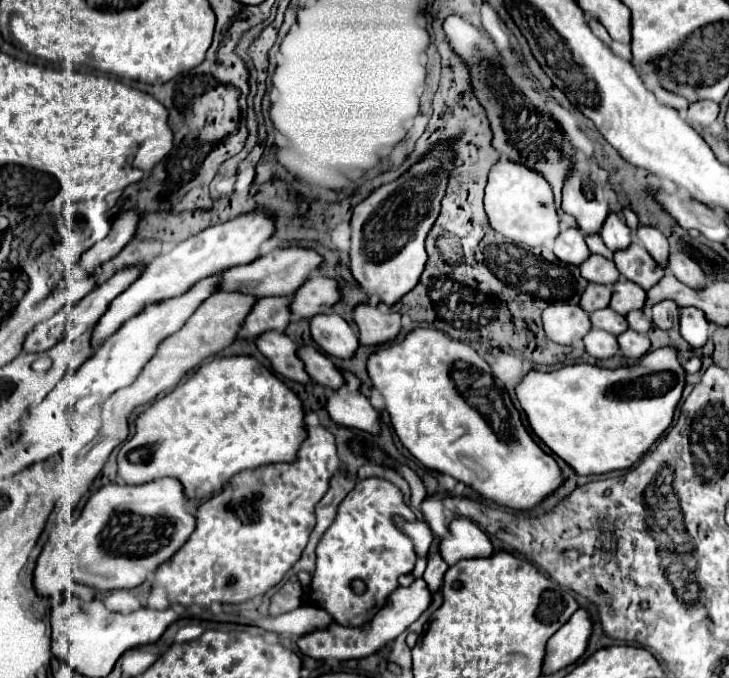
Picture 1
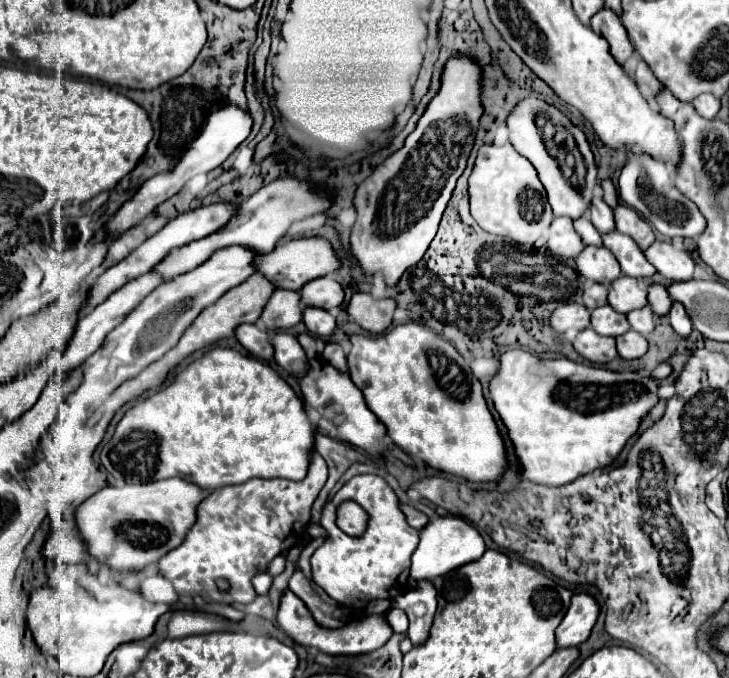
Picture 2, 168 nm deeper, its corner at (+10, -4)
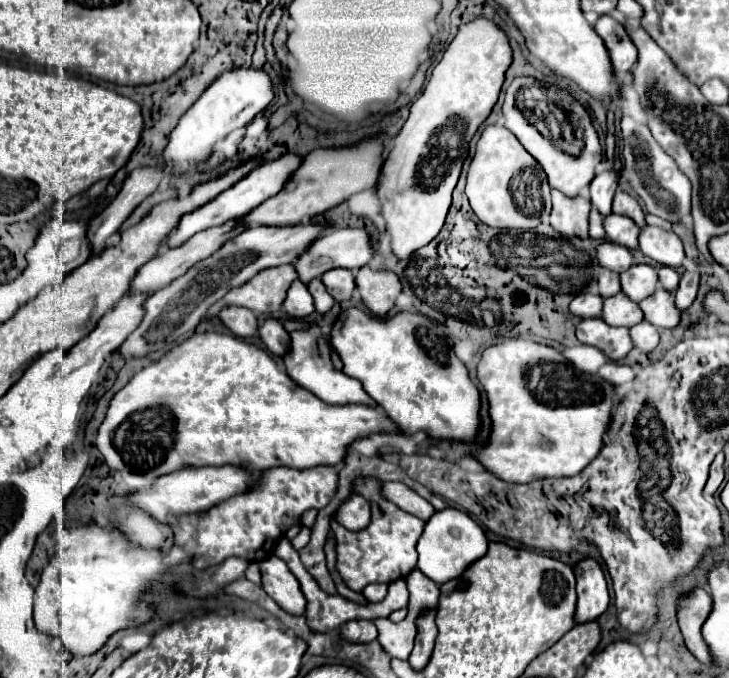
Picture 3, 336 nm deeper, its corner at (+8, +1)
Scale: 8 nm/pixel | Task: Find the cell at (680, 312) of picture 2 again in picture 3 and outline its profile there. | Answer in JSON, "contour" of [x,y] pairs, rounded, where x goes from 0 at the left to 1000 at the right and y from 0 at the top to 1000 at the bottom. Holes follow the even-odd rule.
{"contour":[[[941,400],[936,406],[933,420],[927,426],[927,447],[930,447],[930,453],[944,456],[952,447],[955,435],[957,435],[957,417],[960,417],[960,403],[957,400],[955,403],[944,403]]]}

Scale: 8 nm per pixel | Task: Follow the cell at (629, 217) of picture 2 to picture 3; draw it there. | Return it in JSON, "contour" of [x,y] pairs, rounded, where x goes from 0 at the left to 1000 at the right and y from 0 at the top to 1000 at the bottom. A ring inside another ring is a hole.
{"contour":[[[848,282],[845,291],[842,291],[842,299],[840,299],[840,314],[848,314],[848,317],[861,317],[864,323],[870,323],[875,329],[875,335],[883,335],[886,326],[883,326],[883,311],[878,305],[878,299],[856,285],[856,282]]]}

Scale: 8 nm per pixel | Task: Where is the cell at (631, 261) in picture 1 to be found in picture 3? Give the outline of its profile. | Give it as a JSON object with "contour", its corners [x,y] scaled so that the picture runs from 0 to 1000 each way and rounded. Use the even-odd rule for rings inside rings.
{"contour":[[[837,314],[829,323],[829,338],[831,338],[831,350],[848,361],[856,361],[861,367],[872,367],[875,364],[875,341],[878,335],[859,317],[845,317]]]}

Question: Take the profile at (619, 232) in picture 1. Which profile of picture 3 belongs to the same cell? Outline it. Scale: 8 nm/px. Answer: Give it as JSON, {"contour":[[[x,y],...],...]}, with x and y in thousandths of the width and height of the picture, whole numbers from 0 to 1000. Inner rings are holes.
{"contour":[[[831,249],[826,255],[820,255],[812,270],[809,270],[809,294],[812,302],[831,320],[834,314],[840,314],[840,294],[842,285],[848,279],[848,258],[842,249]]]}

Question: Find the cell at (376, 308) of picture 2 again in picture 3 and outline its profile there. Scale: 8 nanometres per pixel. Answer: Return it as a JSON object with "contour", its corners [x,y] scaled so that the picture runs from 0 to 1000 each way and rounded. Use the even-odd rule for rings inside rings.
{"contour":[[[497,394],[491,400],[488,420],[494,426],[497,444],[513,465],[529,465],[551,429],[551,417],[543,403],[513,400],[508,394]]]}

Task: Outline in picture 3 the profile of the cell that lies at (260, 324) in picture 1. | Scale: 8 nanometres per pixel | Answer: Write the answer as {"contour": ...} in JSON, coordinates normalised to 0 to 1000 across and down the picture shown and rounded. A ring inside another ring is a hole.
{"contour":[[[412,412],[401,417],[395,438],[392,438],[392,447],[387,450],[387,459],[403,471],[417,471],[425,462],[431,462],[431,441],[422,432],[422,423]]]}

